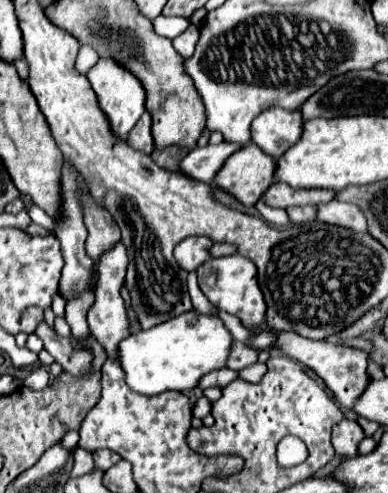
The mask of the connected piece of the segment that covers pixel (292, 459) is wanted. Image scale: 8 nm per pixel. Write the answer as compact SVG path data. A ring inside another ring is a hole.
M284 437L284 441L278 445L278 461L284 467L306 461L306 445L296 437Z

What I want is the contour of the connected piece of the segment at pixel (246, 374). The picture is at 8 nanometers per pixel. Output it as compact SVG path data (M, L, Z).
M256 362L239 371L238 377L250 383L258 383L266 371L265 363Z

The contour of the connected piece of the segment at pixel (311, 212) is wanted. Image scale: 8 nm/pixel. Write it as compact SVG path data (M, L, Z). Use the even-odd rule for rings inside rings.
M306 205L306 207L288 207L286 213L288 213L290 223L294 223L294 225L308 223L308 221L316 219L316 207L310 207L310 205Z

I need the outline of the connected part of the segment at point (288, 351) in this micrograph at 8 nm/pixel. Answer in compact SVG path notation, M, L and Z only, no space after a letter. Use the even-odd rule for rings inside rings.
M260 323L256 329L252 329L252 333L262 333L262 331L272 331L276 335L274 339L274 347L282 353L282 355L288 355L300 363L304 363L306 367L314 369L322 379L324 383L328 385L328 389L336 395L338 403L346 409L352 409L354 403L358 401L358 397L364 393L364 389L368 387L370 383L370 375L366 373L366 367L368 367L368 353L362 351L362 349L354 349L354 347L344 347L344 345L334 345L330 341L312 341L312 339L304 339L300 337L298 333L292 333L292 331L276 331L276 329L270 329L264 323Z

